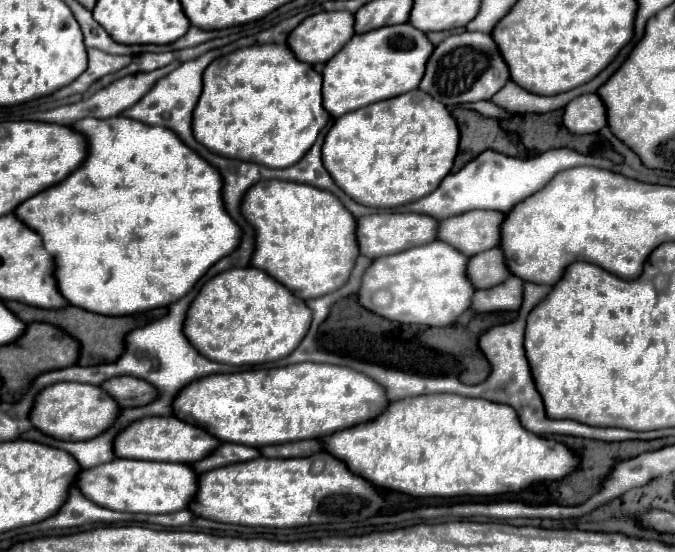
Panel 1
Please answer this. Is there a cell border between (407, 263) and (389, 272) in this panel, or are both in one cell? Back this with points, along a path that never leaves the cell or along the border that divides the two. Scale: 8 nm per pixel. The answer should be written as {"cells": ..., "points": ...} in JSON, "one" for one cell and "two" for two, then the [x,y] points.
{"cells":"one","points":[[398,273]]}

